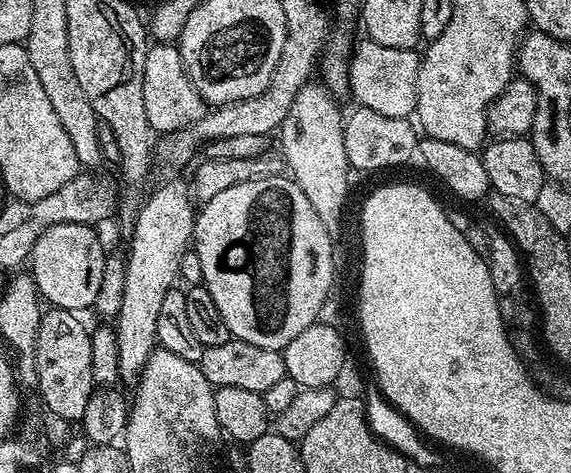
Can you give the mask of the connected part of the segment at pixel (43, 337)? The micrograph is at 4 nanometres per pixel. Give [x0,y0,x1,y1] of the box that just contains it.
[35,309,96,423]

